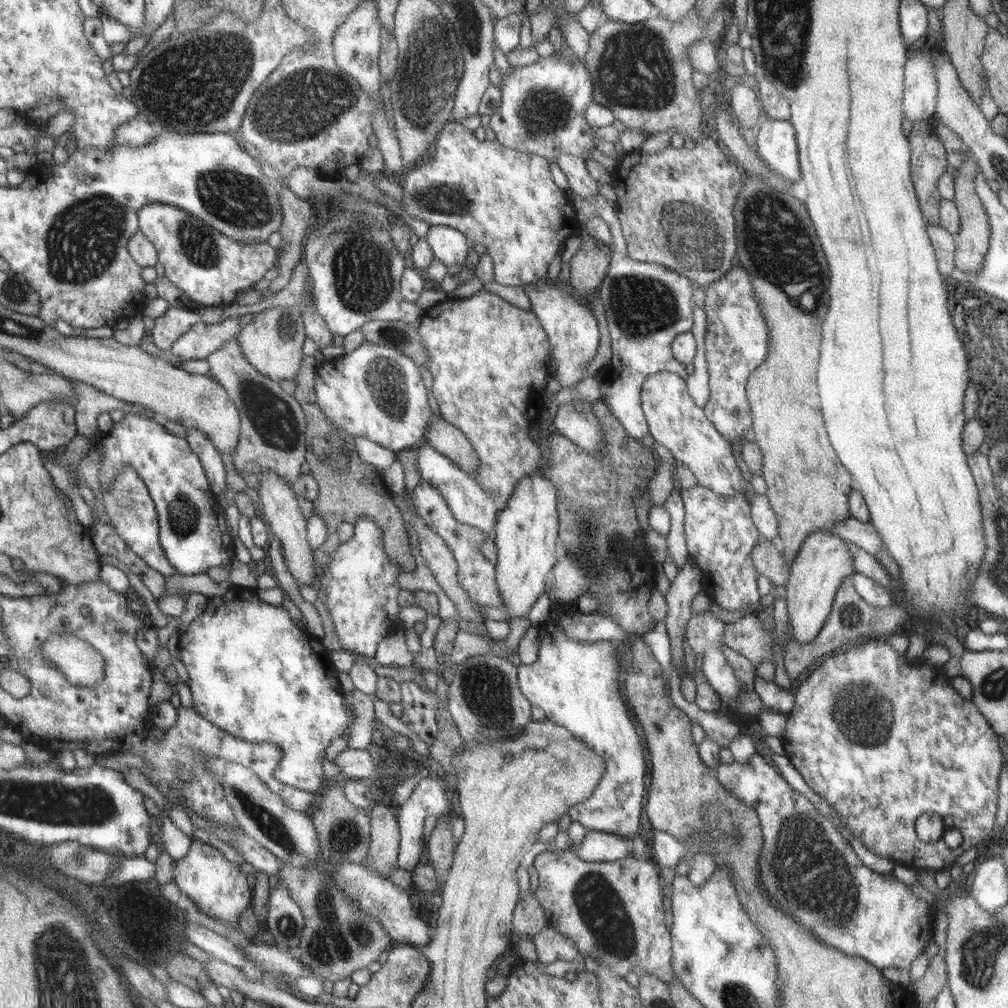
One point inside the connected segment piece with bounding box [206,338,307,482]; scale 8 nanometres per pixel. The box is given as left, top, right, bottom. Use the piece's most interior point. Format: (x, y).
(273, 437)

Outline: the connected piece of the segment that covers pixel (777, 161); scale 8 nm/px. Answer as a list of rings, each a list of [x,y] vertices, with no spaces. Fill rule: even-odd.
[[[766,118],[758,126],[758,132],[752,138],[753,143],[760,154],[760,157],[774,169],[778,174],[792,182],[798,182],[801,179],[800,152],[796,152],[796,139],[791,122]]]

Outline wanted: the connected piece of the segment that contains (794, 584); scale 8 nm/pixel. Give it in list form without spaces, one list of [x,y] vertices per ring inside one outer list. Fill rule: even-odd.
[[[818,531],[806,537],[797,558],[790,563],[790,577],[785,586],[790,628],[797,646],[817,637],[826,619],[832,614],[839,587],[846,577],[854,574],[854,556],[842,537],[830,531]]]

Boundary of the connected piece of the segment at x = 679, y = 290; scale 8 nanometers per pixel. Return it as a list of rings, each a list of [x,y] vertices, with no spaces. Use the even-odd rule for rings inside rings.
[[[573,194],[572,201],[577,208],[578,218],[582,219],[583,223],[586,223],[588,218],[592,218],[592,212],[596,212],[597,220],[607,223],[612,233],[612,262],[609,264],[607,278],[603,280],[597,292],[603,304],[613,350],[608,366],[597,375],[600,383],[600,399],[607,405],[609,404],[609,408],[614,412],[614,416],[621,421],[625,432],[640,441],[648,434],[648,421],[644,409],[641,407],[641,390],[646,380],[662,371],[673,372],[684,380],[689,376],[685,365],[678,362],[677,357],[673,355],[672,342],[678,334],[692,330],[692,324],[694,324],[692,284],[690,284],[689,278],[674,272],[673,269],[666,268],[661,264],[637,261],[629,255],[628,241],[623,236],[618,215],[616,216],[617,206],[614,206],[614,201],[608,200],[600,194],[591,196],[591,198],[581,198]]]

